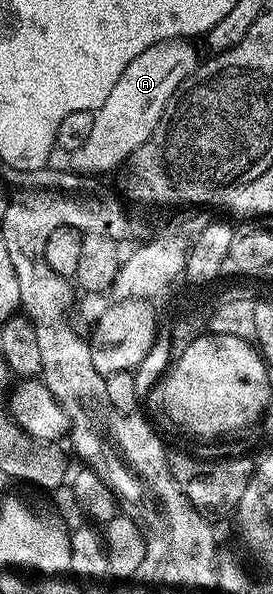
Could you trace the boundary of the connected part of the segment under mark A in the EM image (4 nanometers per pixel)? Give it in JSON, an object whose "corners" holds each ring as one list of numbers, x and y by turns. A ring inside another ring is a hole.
{"corners":[[168,39,166,43,156,43,151,49,139,53,127,69,115,81,107,101,93,112,91,133,79,149,71,153,72,170,85,177,99,177,103,171,128,164,129,158,145,144,147,137,159,125,163,109,181,82,199,65,197,51,188,39]]}

